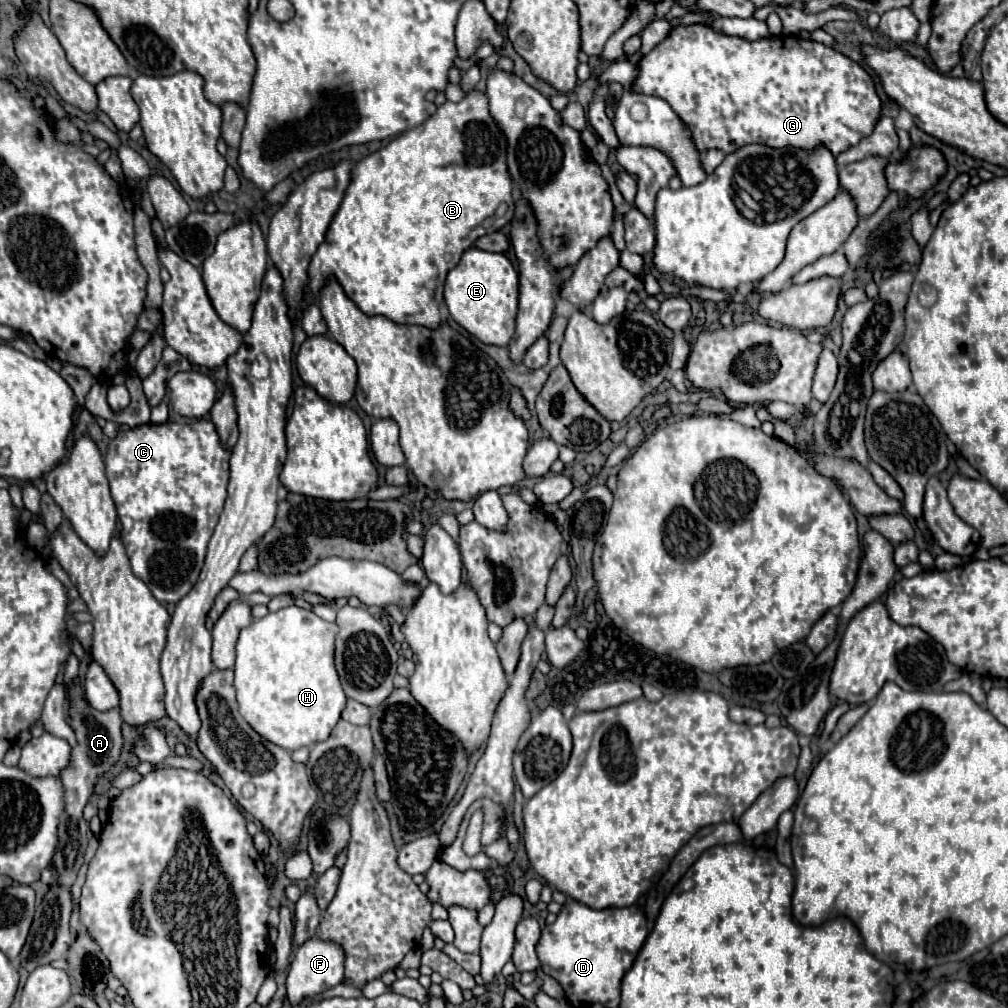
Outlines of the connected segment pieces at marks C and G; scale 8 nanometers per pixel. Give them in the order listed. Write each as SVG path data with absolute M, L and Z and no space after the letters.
M195 420L191 424L143 424L127 432L119 430L109 444L105 468L111 496L117 506L127 556L133 572L149 586L159 602L179 602L197 582L209 538L227 498L229 456L231 454L217 444L217 432L213 432L213 424L209 424L209 420Z
M707 24L673 28L663 42L641 58L633 88L667 100L691 130L701 152L719 148L729 154L745 144L813 150L817 144L825 144L837 156L845 148L857 144L861 136L873 132L873 124L877 124L881 114L881 100L871 76L857 62L833 48L797 36L771 36L749 42L745 38L715 32Z

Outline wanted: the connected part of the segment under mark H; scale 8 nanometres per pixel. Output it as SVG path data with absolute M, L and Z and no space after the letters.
M255 605L252 614L254 622L239 634L237 660L233 666L241 716L259 736L289 752L327 740L347 700L334 663L335 636L339 628L333 622L321 620L311 610L301 610L297 606L269 612L266 605Z

